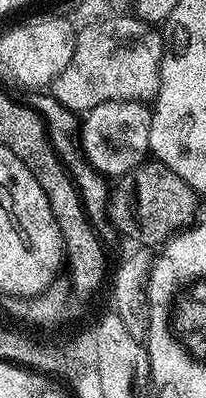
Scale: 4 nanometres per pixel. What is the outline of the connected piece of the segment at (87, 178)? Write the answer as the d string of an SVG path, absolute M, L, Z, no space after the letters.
M33 91L28 94L27 104L33 108L37 114L45 120L45 129L49 133L49 141L53 145L53 150L57 153L57 158L65 164L65 169L70 177L73 178L75 187L81 196L81 202L85 208L85 214L88 217L88 223L92 232L96 234L101 241L110 243L117 237L113 230L113 225L109 222L109 185L105 174L100 173L94 165L85 160L85 153L81 150L81 130L79 128L78 114L73 113L59 99L55 99L52 92Z

